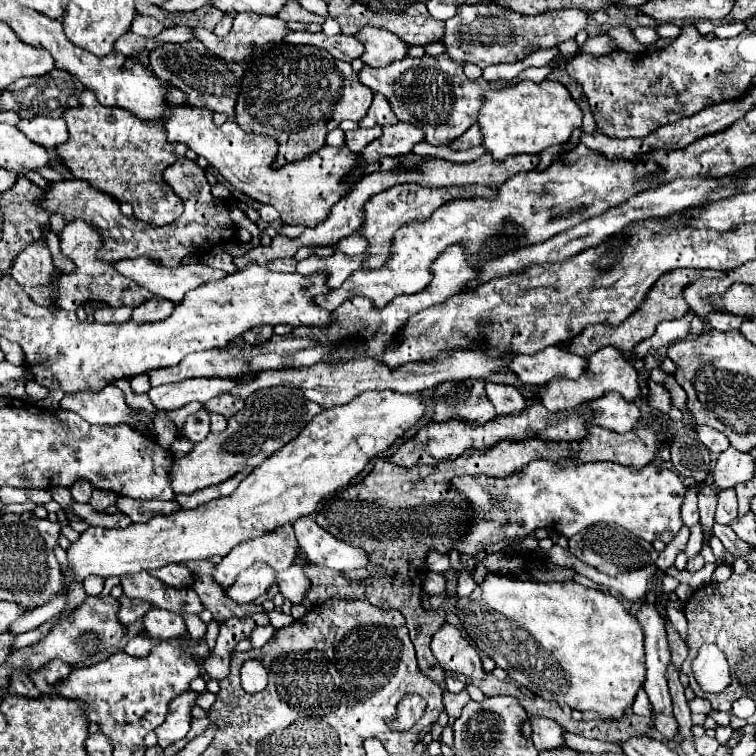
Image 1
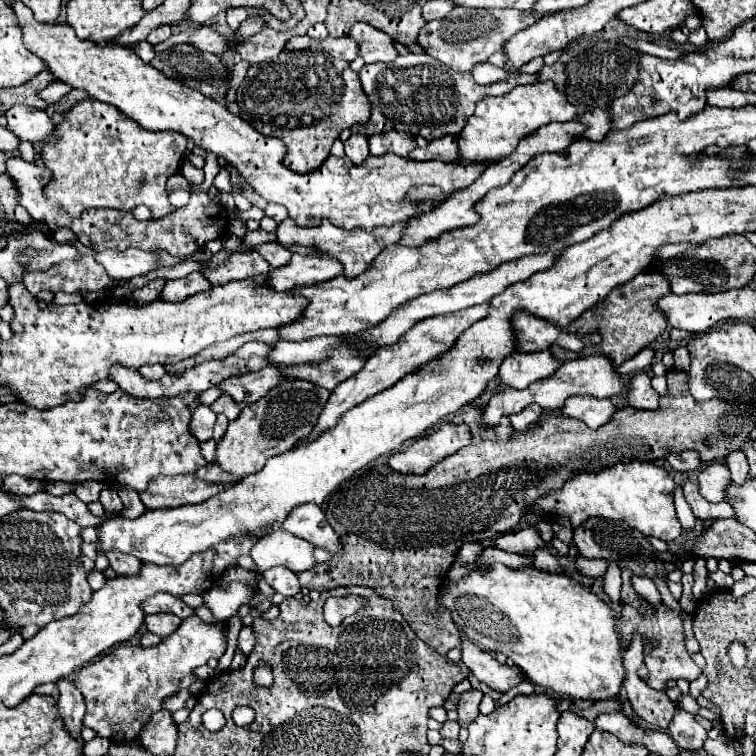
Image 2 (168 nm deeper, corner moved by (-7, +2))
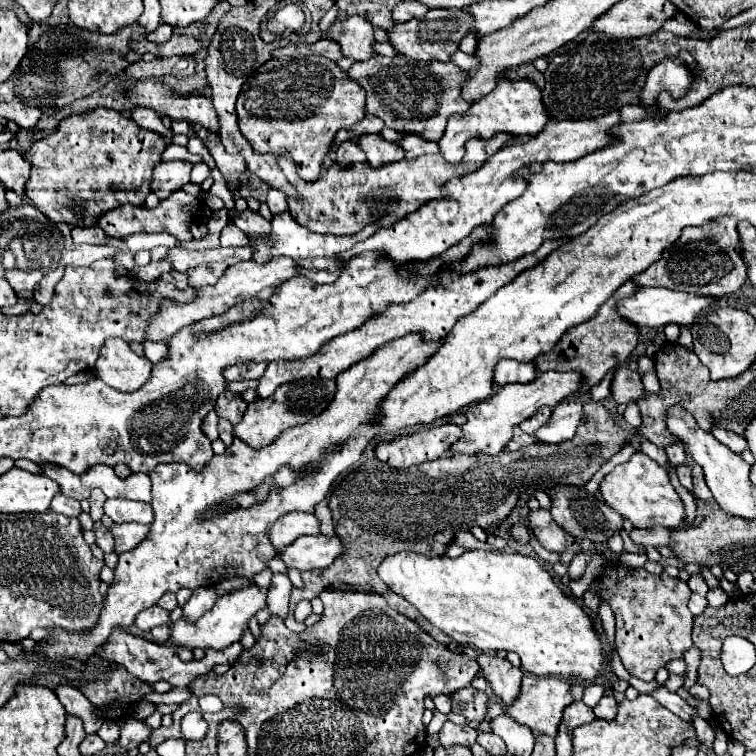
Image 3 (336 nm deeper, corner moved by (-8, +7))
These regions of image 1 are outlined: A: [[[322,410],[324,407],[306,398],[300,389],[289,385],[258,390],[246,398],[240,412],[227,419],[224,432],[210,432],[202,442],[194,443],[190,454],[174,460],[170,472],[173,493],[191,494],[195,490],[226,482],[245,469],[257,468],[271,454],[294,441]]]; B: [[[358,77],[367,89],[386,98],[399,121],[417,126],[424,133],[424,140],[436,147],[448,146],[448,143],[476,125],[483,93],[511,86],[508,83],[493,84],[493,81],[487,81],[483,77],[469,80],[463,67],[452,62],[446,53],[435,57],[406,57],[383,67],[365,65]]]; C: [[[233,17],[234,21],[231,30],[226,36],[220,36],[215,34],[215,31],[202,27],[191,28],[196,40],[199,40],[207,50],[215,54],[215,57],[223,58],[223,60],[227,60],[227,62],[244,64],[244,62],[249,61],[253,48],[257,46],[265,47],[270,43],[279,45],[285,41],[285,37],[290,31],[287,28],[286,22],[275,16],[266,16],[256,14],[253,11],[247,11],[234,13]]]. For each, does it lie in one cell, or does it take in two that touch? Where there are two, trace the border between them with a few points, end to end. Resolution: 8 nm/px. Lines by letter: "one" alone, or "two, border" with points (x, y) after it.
A: one
B: one
C: one

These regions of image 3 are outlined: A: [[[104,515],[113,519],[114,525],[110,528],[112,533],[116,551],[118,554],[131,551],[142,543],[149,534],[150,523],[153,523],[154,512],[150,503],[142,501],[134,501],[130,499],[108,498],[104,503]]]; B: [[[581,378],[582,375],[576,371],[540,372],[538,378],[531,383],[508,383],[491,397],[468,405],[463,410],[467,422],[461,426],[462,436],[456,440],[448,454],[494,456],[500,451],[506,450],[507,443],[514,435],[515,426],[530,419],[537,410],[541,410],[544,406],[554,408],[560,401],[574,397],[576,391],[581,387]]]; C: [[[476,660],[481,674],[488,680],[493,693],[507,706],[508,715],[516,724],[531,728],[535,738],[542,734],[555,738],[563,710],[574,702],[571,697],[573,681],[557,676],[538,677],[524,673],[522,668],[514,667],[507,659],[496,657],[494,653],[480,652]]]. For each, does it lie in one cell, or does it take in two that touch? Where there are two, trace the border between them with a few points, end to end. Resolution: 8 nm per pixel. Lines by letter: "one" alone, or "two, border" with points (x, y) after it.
A: two, border (115, 524), (131, 521), (149, 525)
B: one
C: two, border (525, 673), (521, 677), (519, 694), (507, 707)

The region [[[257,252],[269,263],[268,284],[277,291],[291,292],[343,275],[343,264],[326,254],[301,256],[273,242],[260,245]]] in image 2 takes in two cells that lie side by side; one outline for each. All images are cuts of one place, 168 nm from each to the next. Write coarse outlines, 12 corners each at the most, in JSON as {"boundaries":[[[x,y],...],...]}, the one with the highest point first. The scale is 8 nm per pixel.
{"boundaries":[[[268,242],[257,247],[271,269],[286,267],[293,253]],[[293,254],[269,269],[277,291],[321,284],[343,275],[333,256]]]}

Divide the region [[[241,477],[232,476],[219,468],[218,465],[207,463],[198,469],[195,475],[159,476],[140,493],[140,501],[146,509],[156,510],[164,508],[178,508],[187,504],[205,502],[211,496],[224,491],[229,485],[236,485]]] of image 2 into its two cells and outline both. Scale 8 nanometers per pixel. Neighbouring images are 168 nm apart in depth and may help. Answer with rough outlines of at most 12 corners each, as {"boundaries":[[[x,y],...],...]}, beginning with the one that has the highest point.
{"boundaries":[[[213,463],[202,465],[195,475],[207,483],[236,485],[232,476]],[[159,476],[139,498],[148,510],[205,502],[229,483]]]}

